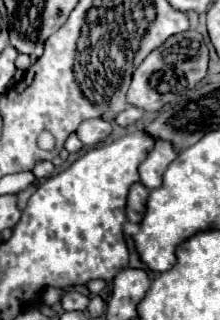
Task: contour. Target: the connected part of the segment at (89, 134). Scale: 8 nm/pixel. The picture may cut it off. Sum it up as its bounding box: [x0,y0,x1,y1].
[77,119,111,147]

